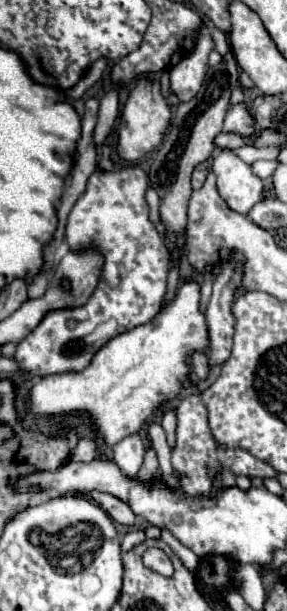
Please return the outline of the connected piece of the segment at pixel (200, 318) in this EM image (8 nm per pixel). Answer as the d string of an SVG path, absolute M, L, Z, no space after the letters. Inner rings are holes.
M185 281L172 303L168 303L150 323L110 339L98 355L94 355L94 363L90 363L86 371L38 379L30 389L30 409L44 417L68 411L88 413L94 417L94 423L108 445L116 445L126 435L138 433L168 399L178 395L182 383L188 381L186 357L192 355L192 351L206 353L208 349L206 317L200 313L198 301L199 284Z

